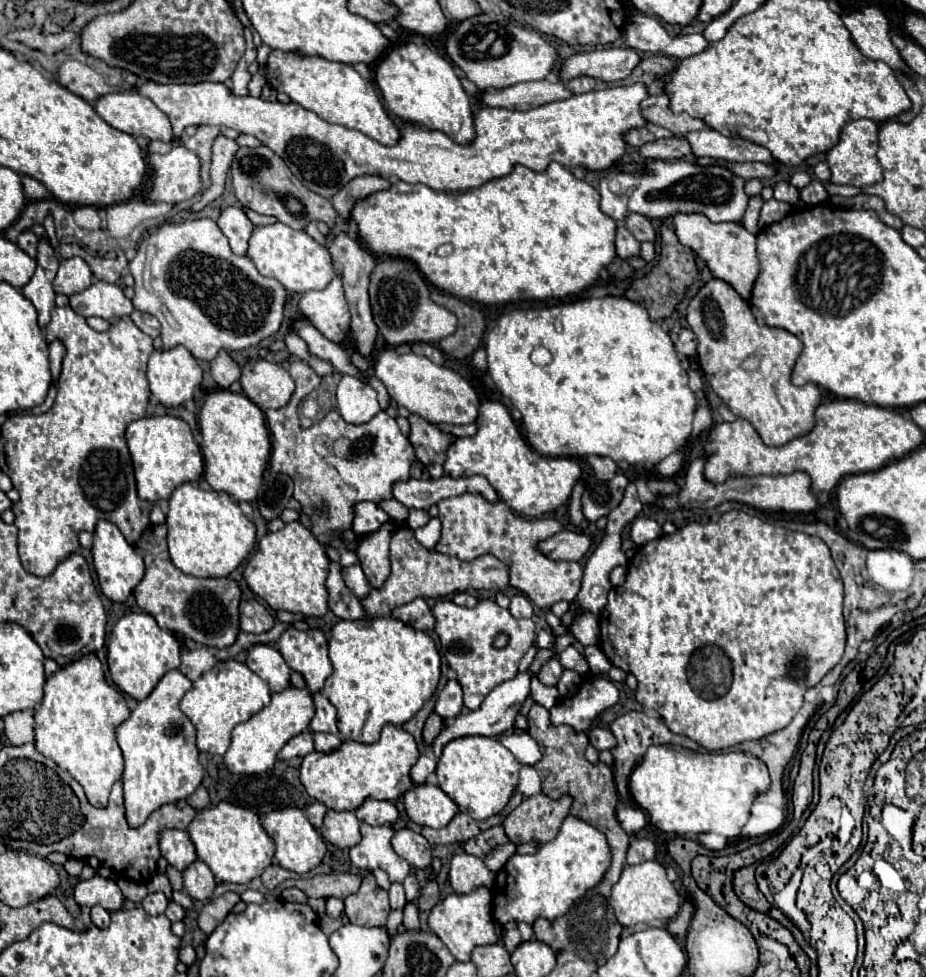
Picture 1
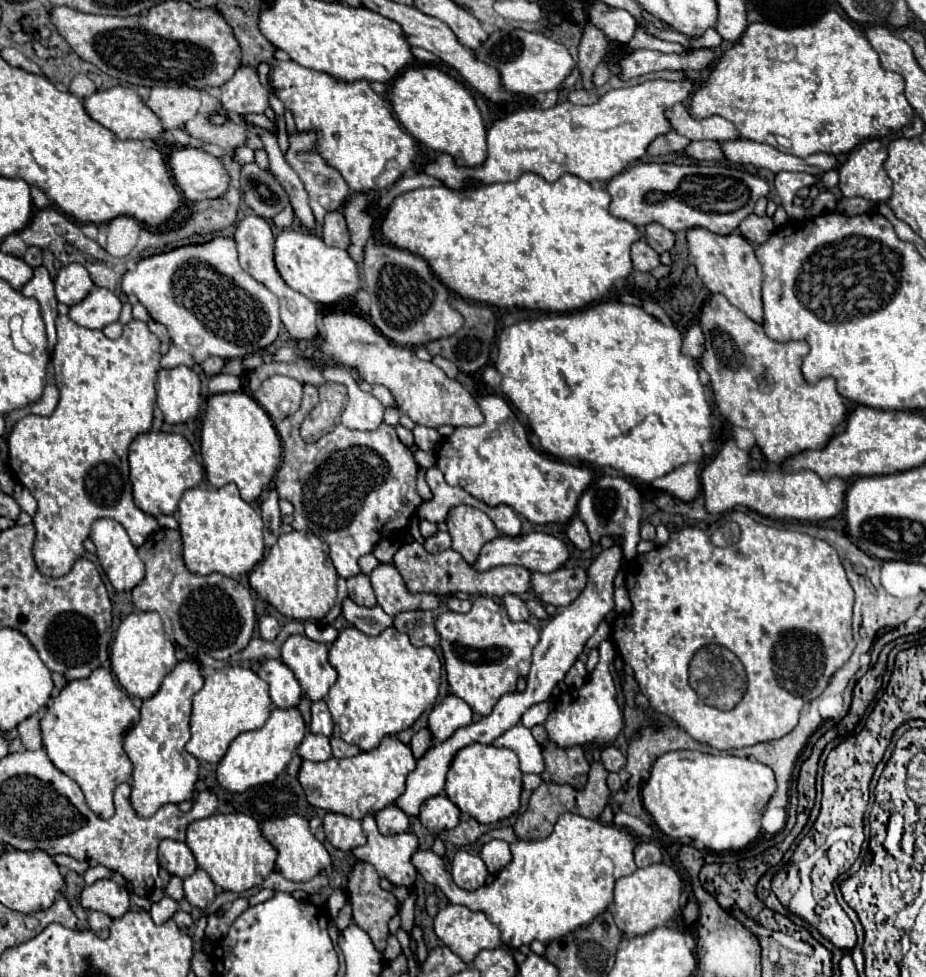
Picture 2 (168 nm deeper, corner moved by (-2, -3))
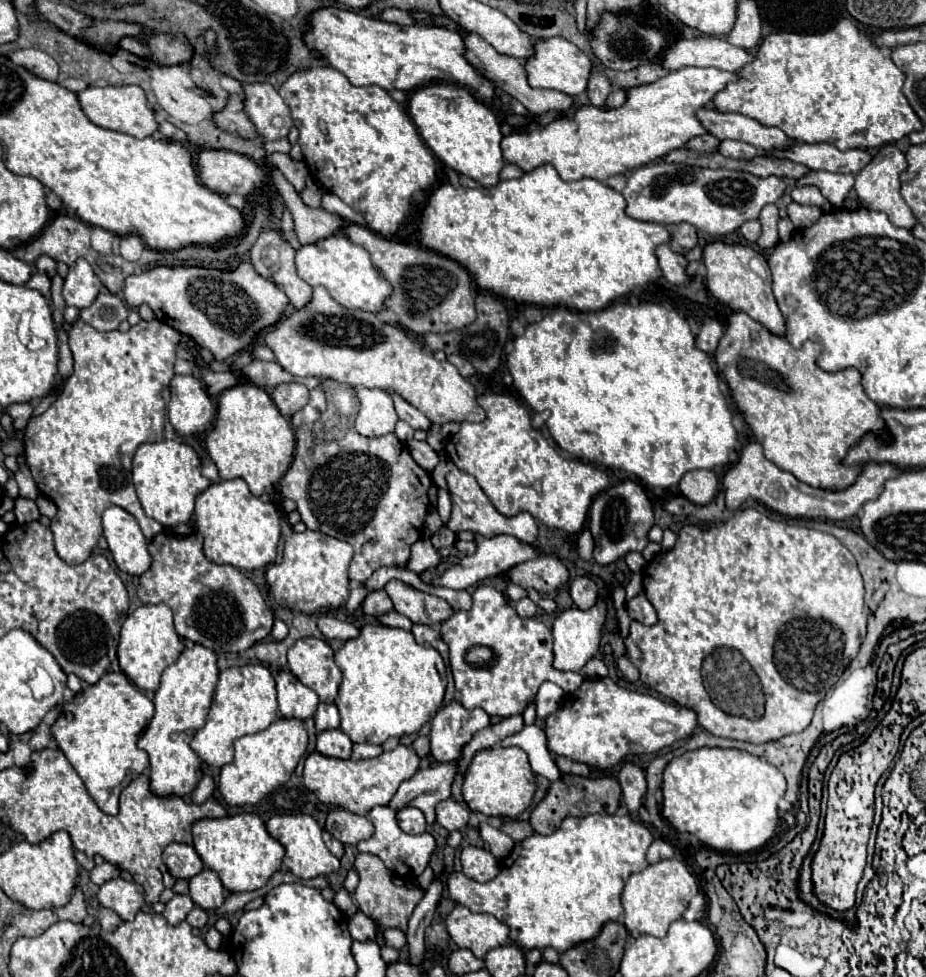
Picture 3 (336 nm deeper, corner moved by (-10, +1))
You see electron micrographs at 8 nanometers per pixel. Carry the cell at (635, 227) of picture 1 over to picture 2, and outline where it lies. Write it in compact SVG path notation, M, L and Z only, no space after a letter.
M649 224L649 226L645 226L645 240L659 254L669 252L675 246L675 234L671 230L663 228L661 224Z

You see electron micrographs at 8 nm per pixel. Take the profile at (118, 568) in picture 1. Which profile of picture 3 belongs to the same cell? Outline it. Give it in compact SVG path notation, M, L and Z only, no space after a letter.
M109 506L103 512L103 536L121 572L141 576L149 570L151 556L147 552L145 536L129 512L119 506Z

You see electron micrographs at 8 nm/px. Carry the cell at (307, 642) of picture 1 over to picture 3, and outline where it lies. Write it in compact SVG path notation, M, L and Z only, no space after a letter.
M299 638L287 652L287 660L289 660L289 668L291 672L305 684L309 686L321 702L333 702L341 684L341 670L333 660L333 648L329 646L329 642L319 640L319 638Z

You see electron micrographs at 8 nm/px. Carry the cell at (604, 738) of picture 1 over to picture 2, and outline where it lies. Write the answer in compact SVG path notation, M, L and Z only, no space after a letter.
M607 746L601 752L601 762L609 772L621 772L625 768L625 756L615 748L615 746Z

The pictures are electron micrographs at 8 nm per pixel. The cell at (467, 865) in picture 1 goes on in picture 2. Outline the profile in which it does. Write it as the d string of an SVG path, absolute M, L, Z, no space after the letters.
M459 850L453 858L451 874L453 874L453 880L459 888L477 890L485 884L487 876L489 876L489 870L487 870L485 862L479 858L479 854Z

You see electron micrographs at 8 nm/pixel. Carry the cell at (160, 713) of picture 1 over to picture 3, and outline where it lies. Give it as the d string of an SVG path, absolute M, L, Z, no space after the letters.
M199 644L185 648L175 664L171 664L163 676L161 686L155 692L155 716L141 734L137 746L149 754L149 784L151 794L167 796L189 796L201 780L201 760L189 748L191 738L203 728L213 690L217 684L217 656Z

